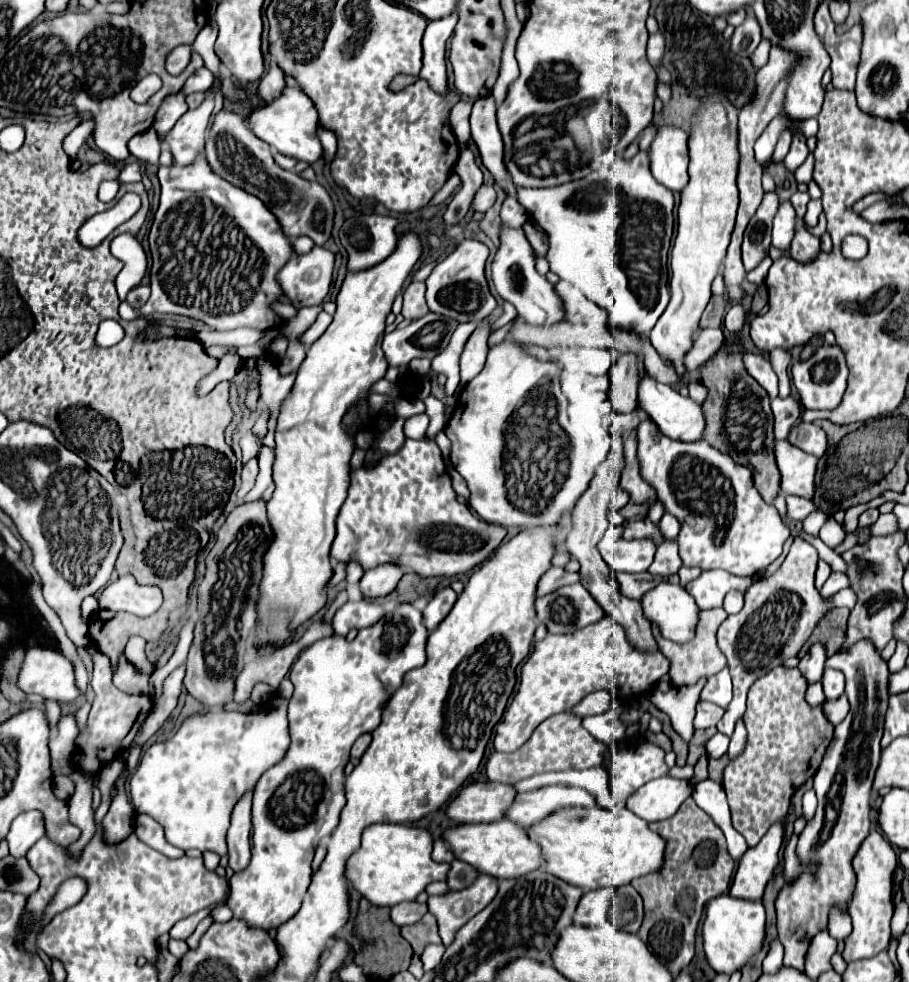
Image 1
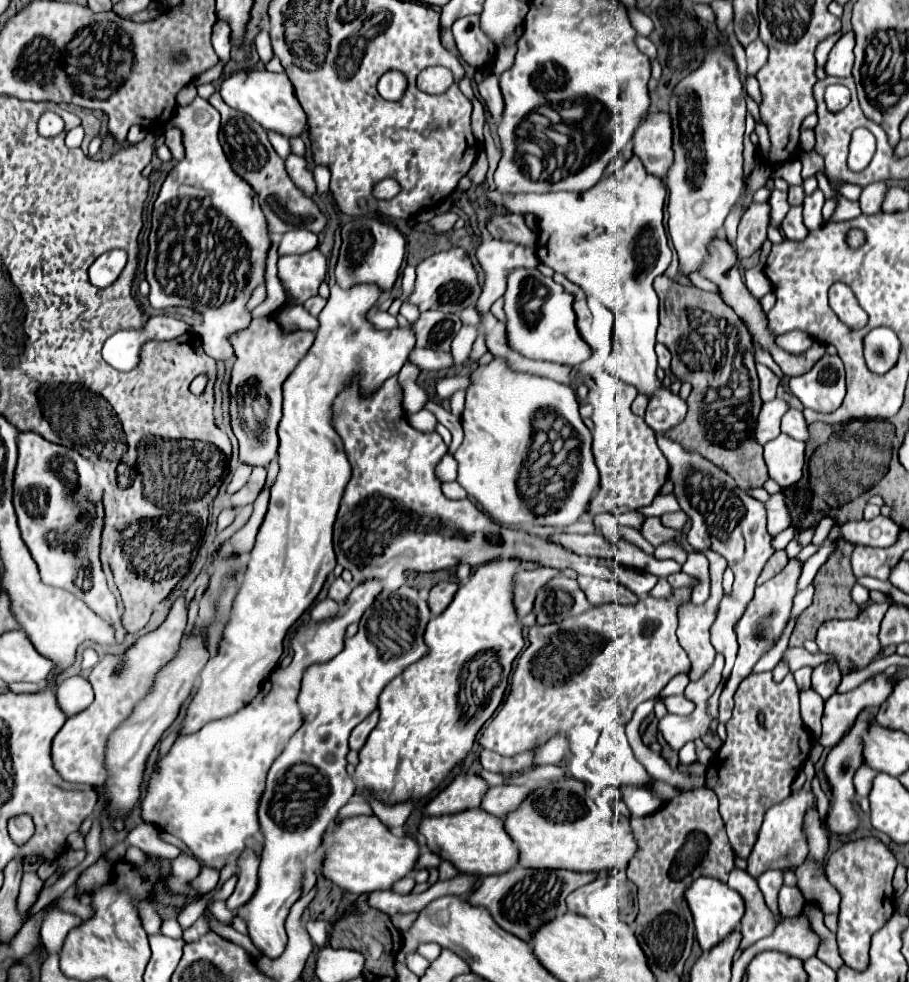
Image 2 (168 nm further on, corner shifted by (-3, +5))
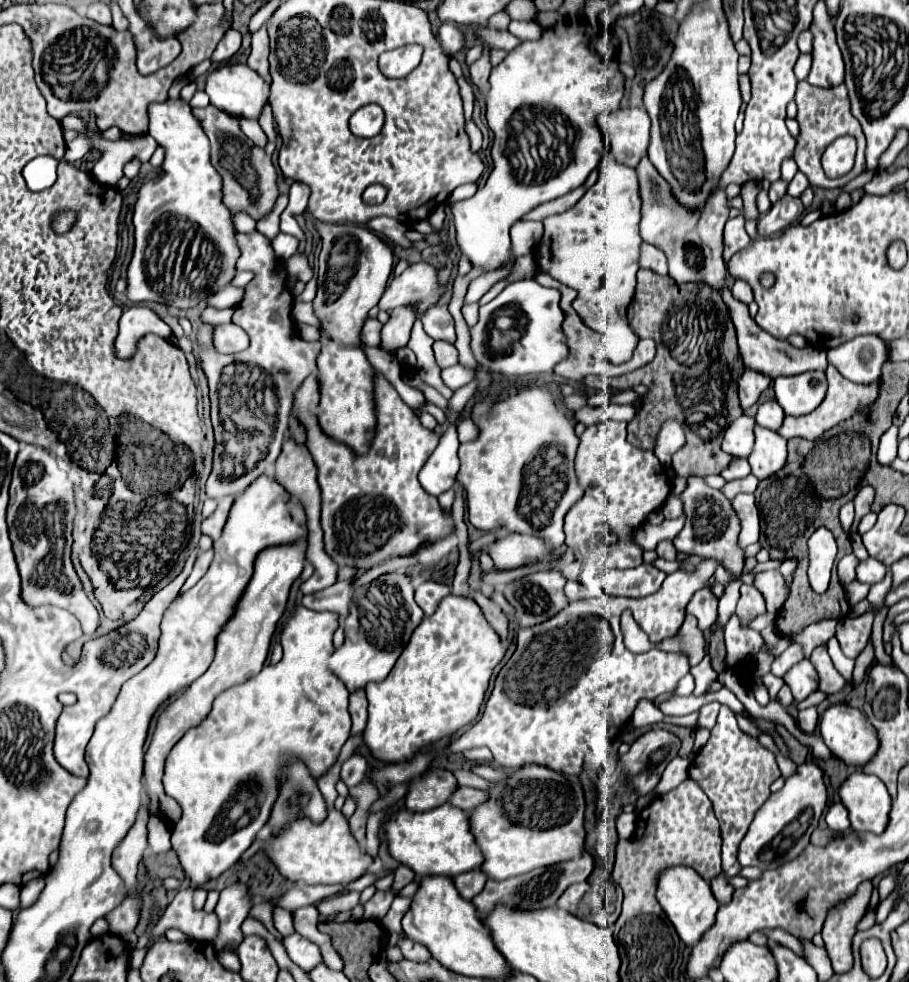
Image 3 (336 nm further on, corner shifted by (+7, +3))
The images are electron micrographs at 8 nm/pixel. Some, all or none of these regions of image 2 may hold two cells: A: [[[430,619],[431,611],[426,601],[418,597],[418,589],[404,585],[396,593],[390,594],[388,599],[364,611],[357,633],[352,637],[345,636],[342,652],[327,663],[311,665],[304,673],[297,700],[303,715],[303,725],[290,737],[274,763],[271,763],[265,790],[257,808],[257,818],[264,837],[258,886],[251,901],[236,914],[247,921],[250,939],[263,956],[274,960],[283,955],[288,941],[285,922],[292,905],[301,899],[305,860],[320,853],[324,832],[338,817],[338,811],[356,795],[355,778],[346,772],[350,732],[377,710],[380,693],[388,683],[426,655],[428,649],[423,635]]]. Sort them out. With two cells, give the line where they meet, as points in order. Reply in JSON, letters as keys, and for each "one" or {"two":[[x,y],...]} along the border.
{"A":"one"}

